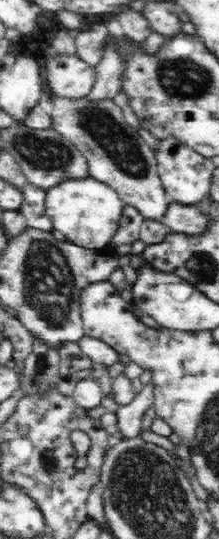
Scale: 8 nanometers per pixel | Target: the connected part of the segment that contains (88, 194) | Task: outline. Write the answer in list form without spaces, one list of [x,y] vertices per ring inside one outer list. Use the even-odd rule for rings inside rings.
[[[87,174],[81,177],[63,177],[44,191],[44,211],[55,230],[63,233],[73,245],[97,252],[110,250],[109,238],[117,228],[116,222],[124,204],[111,186]]]

